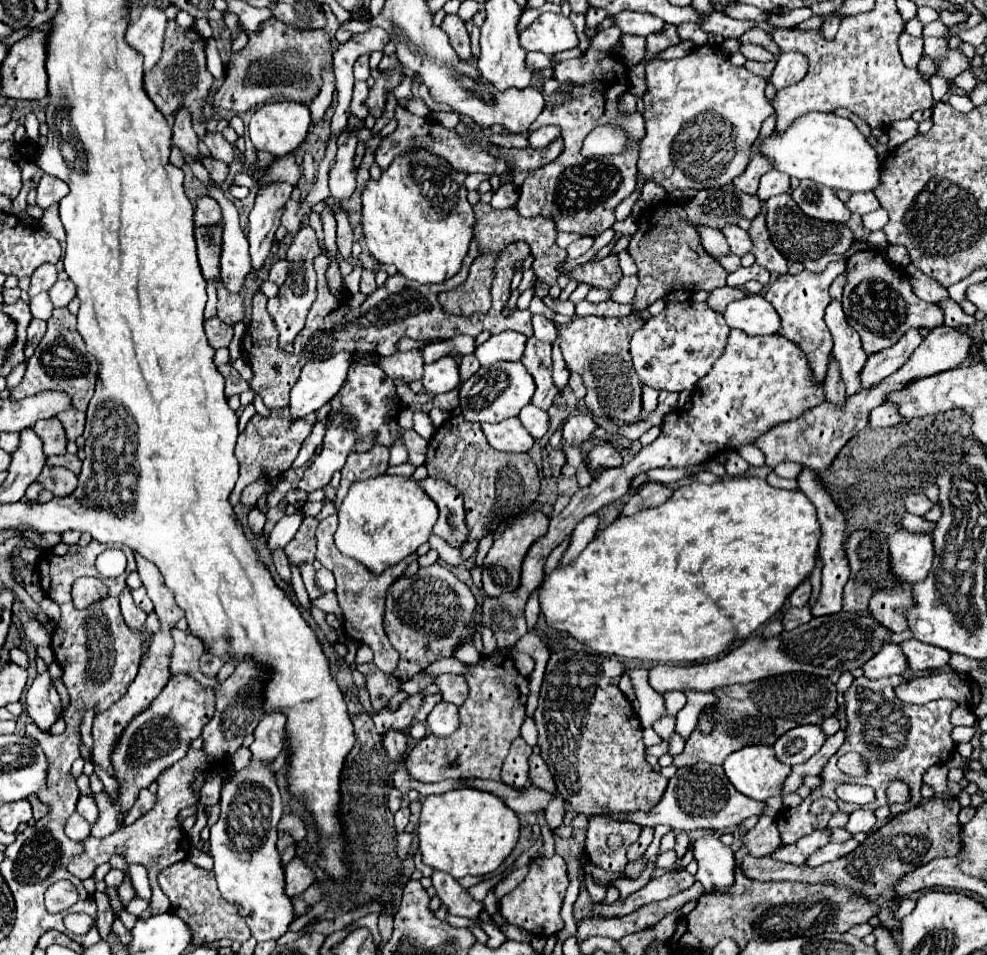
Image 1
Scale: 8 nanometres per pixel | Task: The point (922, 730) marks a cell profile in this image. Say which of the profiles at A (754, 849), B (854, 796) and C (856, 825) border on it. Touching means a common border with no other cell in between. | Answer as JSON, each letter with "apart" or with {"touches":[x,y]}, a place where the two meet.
{"A":{"touches":[777,832]},"B":{"touches":[859,784]},"C":{"touches":[863,808]}}

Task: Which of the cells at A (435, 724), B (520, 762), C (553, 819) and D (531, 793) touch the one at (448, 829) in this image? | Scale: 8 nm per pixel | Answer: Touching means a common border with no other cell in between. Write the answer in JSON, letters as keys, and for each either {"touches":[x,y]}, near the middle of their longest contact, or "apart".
{"A":"apart","B":"apart","C":"apart","D":{"touches":[495,796]}}

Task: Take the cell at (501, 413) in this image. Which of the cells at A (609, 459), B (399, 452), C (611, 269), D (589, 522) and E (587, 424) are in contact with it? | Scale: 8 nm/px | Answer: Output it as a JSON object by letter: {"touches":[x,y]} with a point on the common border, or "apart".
{"A":"apart","B":"apart","C":"apart","D":"apart","E":"apart"}

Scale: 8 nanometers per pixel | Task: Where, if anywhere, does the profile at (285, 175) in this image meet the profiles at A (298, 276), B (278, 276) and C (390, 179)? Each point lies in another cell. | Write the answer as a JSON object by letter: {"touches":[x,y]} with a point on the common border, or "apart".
{"A":"apart","B":"apart","C":"apart"}

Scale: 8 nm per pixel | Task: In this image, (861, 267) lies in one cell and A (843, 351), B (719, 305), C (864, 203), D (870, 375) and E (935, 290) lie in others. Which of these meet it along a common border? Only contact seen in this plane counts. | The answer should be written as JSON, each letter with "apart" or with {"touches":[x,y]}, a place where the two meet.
{"A":{"touches":[853,329]},"B":"apart","C":"apart","D":{"touches":[895,343]},"E":{"touches":[914,292]}}

